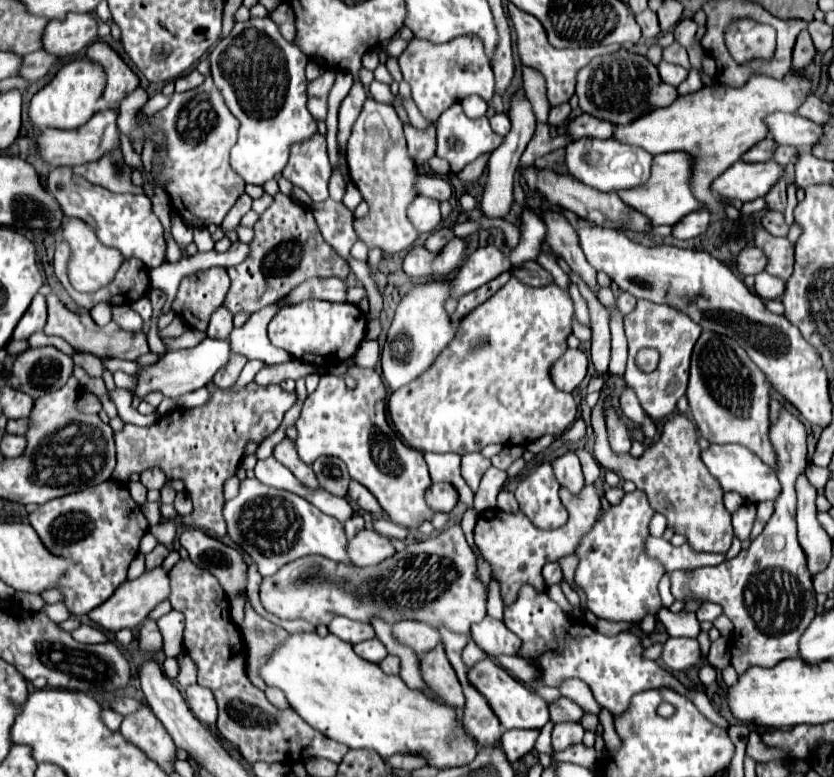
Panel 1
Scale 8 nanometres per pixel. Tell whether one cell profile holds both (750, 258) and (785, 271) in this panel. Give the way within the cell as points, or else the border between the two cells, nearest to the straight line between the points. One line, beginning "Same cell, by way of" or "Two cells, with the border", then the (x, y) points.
Two cells, with the border (755, 243), (759, 247), (761, 247), (761, 249), (763, 249), (765, 255), (769, 258), (769, 264), (766, 268), (766, 272)

